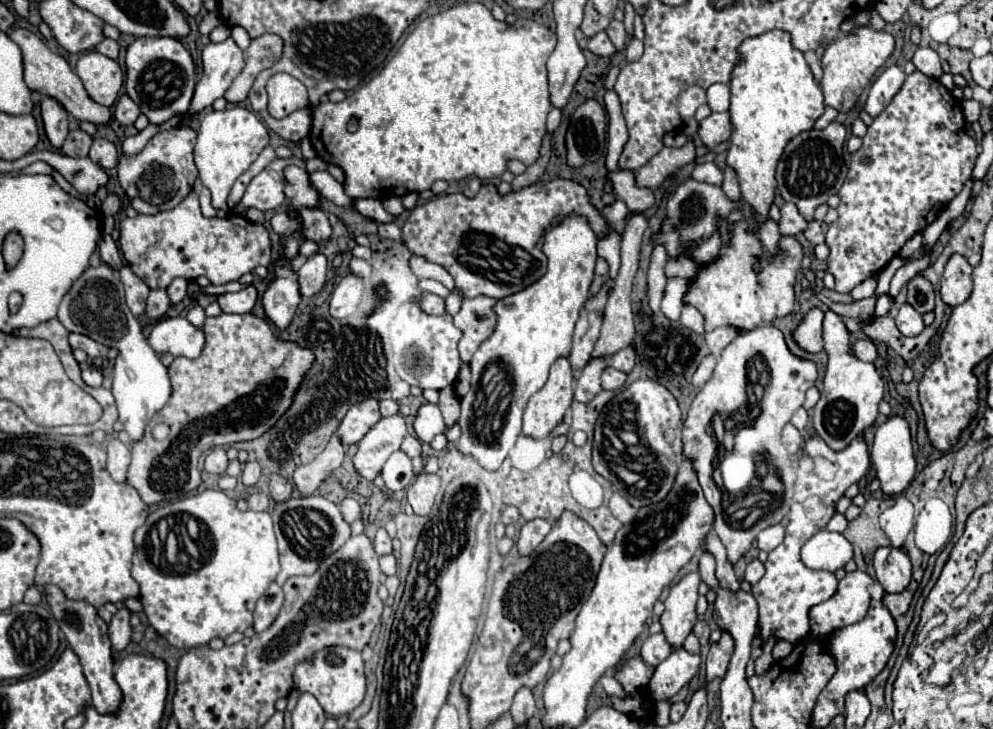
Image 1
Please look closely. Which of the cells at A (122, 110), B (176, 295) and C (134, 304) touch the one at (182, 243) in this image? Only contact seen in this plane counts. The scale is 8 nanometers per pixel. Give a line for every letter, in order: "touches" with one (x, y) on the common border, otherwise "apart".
A: apart
B: touches (175, 278)
C: touches (138, 276)

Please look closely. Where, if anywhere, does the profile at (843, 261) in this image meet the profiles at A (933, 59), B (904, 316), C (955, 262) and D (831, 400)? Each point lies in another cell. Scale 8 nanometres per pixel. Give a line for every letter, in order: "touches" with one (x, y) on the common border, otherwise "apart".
A: touches (927, 74)
B: apart
C: apart
D: apart

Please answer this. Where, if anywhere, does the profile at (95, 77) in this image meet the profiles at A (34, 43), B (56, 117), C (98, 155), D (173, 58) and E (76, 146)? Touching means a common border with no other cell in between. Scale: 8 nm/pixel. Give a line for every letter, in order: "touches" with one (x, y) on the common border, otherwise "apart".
A: touches (87, 92)
B: apart
C: apart
D: touches (124, 75)
E: apart

